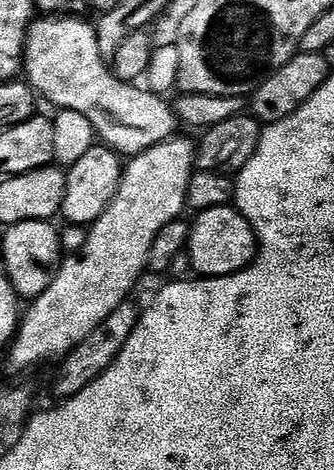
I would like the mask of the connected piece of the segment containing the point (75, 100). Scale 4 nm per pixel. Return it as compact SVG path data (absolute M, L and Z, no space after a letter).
M44 16L35 19L31 24L29 31L26 36L25 54L23 56L23 69L25 77L29 82L30 86L41 96L41 94L47 98L47 100L58 110L74 111L84 117L91 124L94 129L95 135L101 140L107 147L113 148L115 152L123 157L129 158L132 156L138 156L143 153L144 150L150 149L152 146L158 145L162 141L171 139L178 130L177 116L173 109L169 106L169 103L161 96L155 95L153 92L144 89L143 87L134 85L133 83L121 82L115 78L111 72L111 69L107 66L107 63L103 60L99 54L99 44L97 29L92 25L88 24L78 18L77 16Z

